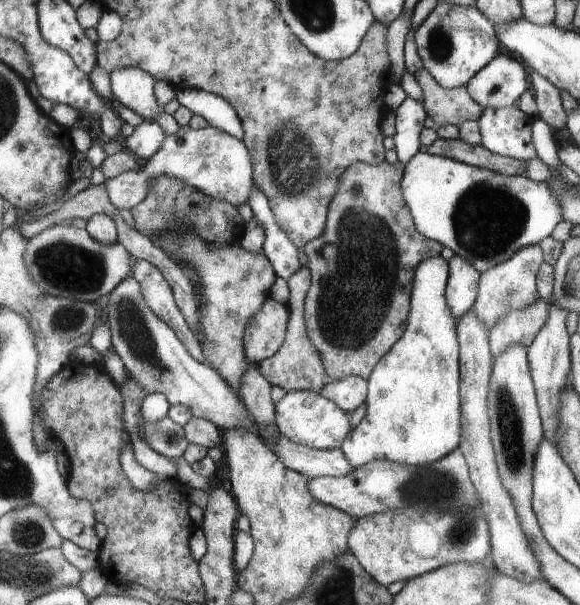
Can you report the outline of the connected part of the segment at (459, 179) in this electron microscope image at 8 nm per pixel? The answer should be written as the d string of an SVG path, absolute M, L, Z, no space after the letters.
M417 152L409 163L405 165L405 173L403 179L403 192L405 203L412 210L413 219L416 222L417 231L421 232L421 235L427 237L427 239L432 239L437 241L437 243L444 244L444 247L449 247L455 254L467 259L469 263L473 265L480 273L483 273L489 268L499 265L511 259L513 255L521 249L521 247L527 247L528 245L535 245L535 243L540 243L542 239L547 236L551 236L553 230L563 221L564 216L561 215L561 199L557 199L557 193L553 191L553 187L549 187L547 182L539 182L537 180L529 179L527 176L508 176L502 173L497 173L496 171L491 171L490 169L483 169L480 167L475 167L466 163L461 163L456 159L449 159L448 157L441 157L438 155L429 155L425 152Z

